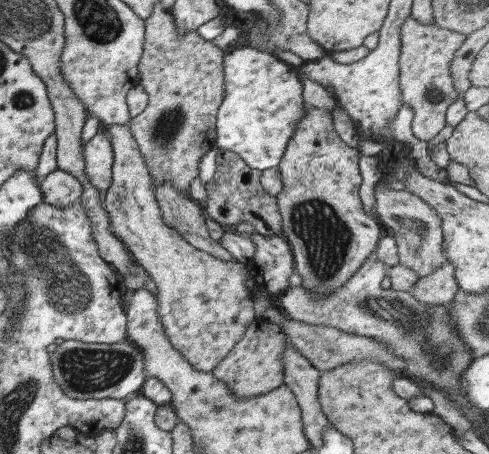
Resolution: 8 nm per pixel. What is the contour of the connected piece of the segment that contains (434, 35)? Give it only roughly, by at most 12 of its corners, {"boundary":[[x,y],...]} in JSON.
{"boundary":[[409,16],[399,85],[428,142],[457,97],[450,64],[466,37]]}

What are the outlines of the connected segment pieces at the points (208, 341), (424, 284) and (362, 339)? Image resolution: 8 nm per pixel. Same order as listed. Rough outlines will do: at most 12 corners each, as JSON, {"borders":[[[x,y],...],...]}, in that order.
{"borders":[[[126,125],[103,196],[171,345],[210,373],[255,321],[248,264],[163,221]],[[447,261],[418,279],[411,295],[430,306],[445,305],[458,289]],[[283,315],[282,332],[319,371],[367,356],[394,370],[386,343]]]}

